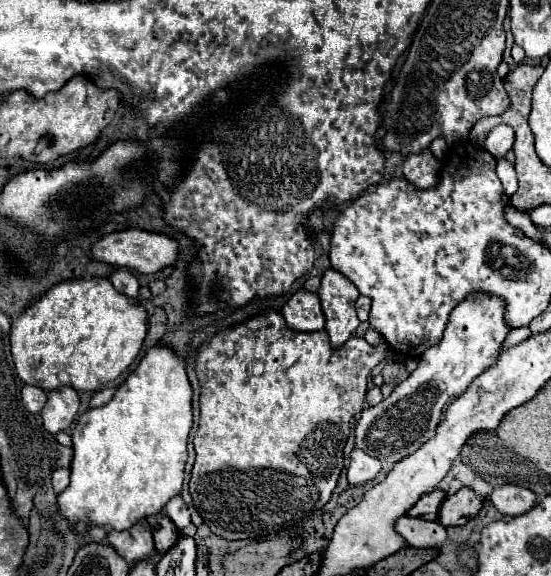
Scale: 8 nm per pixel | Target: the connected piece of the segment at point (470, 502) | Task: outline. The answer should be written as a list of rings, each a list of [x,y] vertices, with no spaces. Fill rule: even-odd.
[[[461,487],[455,495],[449,495],[439,509],[439,523],[445,527],[465,525],[473,519],[481,509],[485,495],[477,495],[471,487]]]

